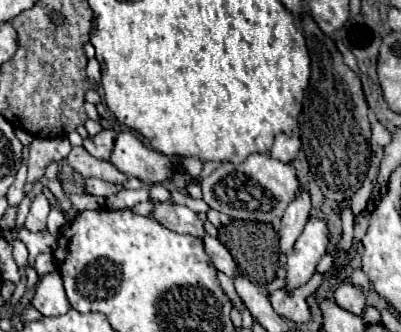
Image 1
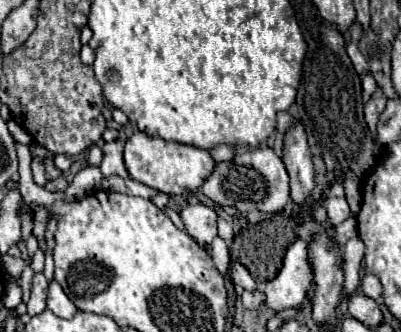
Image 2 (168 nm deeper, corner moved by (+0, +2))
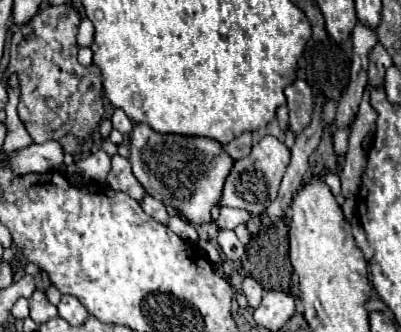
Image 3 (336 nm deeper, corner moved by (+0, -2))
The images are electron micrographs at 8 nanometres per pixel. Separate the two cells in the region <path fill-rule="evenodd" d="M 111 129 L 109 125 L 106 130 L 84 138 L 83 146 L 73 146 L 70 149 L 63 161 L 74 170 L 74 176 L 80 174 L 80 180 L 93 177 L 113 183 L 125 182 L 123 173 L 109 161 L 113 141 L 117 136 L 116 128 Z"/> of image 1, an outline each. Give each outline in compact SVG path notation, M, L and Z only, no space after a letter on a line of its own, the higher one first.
M108 126L107 129L100 130L96 135L88 136L83 140L83 148L92 154L95 158L109 161L110 153L112 150L113 141L117 136L117 130L112 126Z
M73 146L63 161L74 170L74 176L78 177L80 174L80 180L93 177L113 183L125 182L125 176L114 164L95 158L83 146Z

